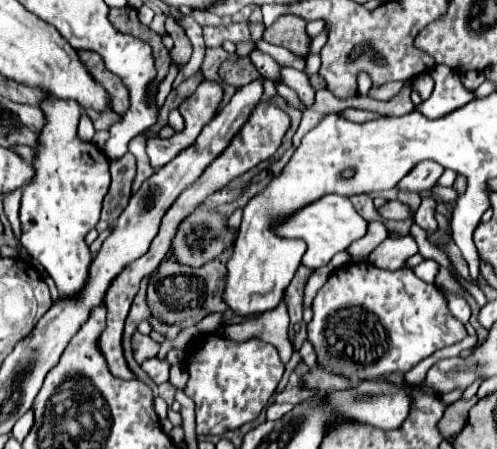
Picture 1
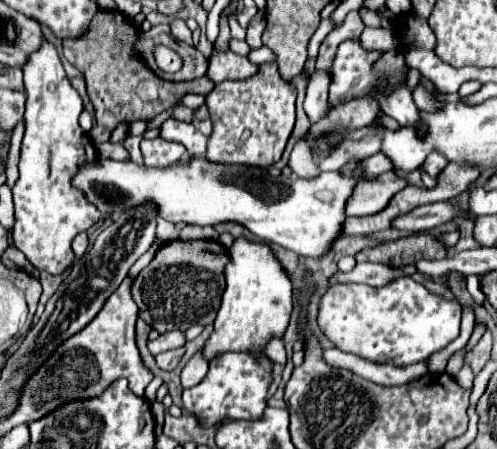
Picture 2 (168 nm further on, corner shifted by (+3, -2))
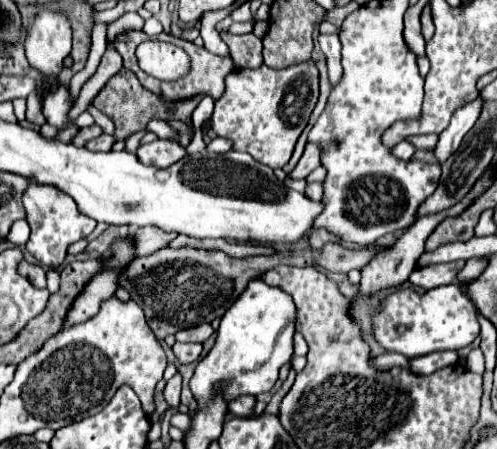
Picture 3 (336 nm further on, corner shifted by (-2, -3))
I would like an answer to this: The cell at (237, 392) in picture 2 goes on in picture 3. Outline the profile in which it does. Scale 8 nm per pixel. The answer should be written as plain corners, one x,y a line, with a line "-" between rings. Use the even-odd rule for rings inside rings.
241,396
241,398
229,402
229,412
235,416
241,416
241,418
247,418
253,414
253,406
255,406
253,396

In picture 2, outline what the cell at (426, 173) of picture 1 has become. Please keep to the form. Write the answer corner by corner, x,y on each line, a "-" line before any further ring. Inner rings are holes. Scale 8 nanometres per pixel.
432,153
426,161
424,161
424,165
422,165
422,171
424,173
428,173
430,177
438,177
440,173
442,173
442,169
446,167
446,159
442,157
442,155
438,155
438,153

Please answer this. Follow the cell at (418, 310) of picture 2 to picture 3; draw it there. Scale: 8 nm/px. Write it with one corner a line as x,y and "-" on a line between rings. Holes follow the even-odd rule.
457,284
439,286
417,294
415,290
397,290
383,302
381,312
373,318
375,338
389,352
399,352
407,358
425,356
437,350
461,350
479,336
477,312

